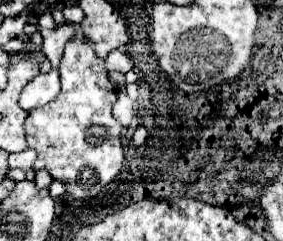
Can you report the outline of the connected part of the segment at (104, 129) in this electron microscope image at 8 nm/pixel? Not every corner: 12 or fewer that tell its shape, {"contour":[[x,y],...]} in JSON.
{"contour":[[78,33],[62,91],[30,111],[46,169],[100,221],[124,165],[116,89]]}

